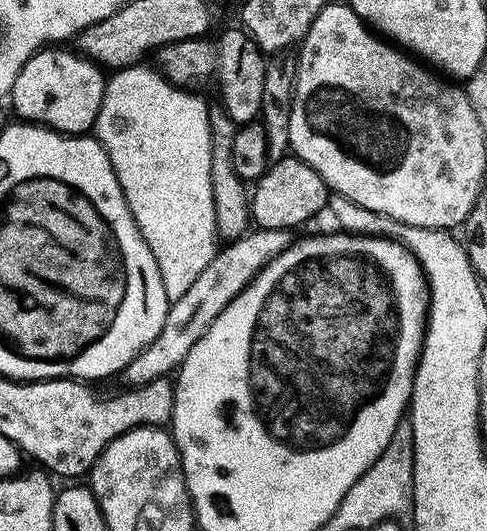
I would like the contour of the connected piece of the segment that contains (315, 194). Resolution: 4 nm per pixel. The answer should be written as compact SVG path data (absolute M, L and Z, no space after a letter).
M287 156L277 163L252 190L250 217L255 227L263 230L289 230L310 222L327 209L331 191L320 175L297 156Z

